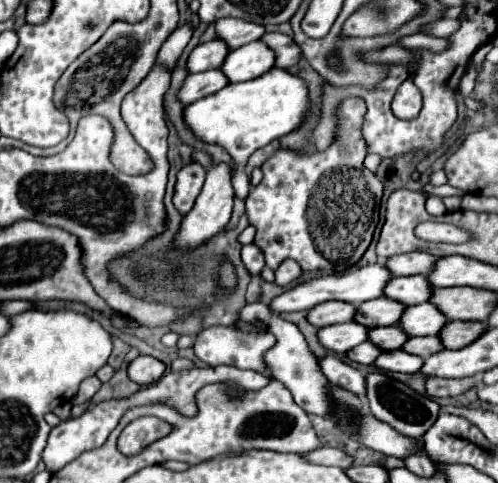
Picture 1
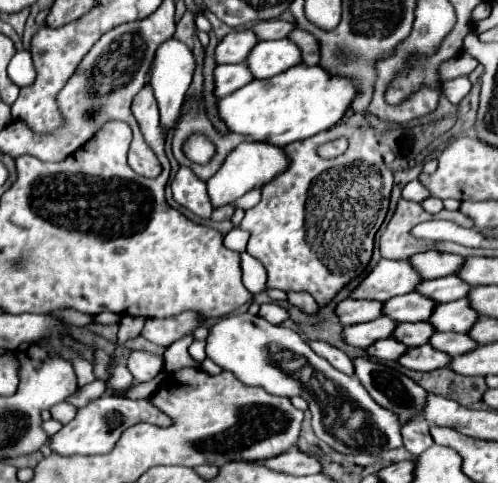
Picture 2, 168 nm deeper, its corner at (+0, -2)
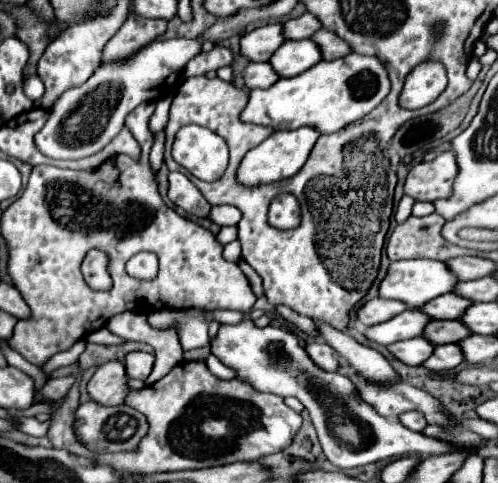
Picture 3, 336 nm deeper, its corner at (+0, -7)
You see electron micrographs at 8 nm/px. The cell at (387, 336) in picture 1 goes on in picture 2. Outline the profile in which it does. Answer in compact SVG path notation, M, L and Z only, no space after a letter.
M422 321L422 323L400 323L394 331L394 339L402 341L408 347L418 347L428 343L430 335L434 335L436 329L432 323Z

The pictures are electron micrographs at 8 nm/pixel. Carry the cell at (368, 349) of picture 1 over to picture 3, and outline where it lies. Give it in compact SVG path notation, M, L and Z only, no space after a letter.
M420 336L402 340L402 342L394 342L388 346L388 352L408 366L420 366L422 360L426 360L426 356L430 356L432 350L434 346L428 340L422 340Z

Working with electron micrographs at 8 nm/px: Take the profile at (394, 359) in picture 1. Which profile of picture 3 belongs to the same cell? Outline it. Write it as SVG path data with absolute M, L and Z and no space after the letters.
M446 344L446 346L436 346L432 356L422 362L424 368L434 370L434 372L444 372L456 368L464 360L460 348L456 344Z

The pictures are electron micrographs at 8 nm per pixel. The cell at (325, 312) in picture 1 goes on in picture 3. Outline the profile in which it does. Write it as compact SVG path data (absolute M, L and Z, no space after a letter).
M372 298L358 308L356 320L364 326L374 326L374 324L380 324L380 322L386 322L386 320L394 318L396 314L400 314L404 310L406 310L406 304L402 304L402 302Z

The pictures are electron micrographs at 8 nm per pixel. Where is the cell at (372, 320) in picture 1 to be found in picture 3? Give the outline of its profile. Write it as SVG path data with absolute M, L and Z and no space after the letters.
M450 292L434 300L428 300L418 310L422 310L430 320L456 320L470 304L472 304L470 300L462 300L462 296L454 296Z

